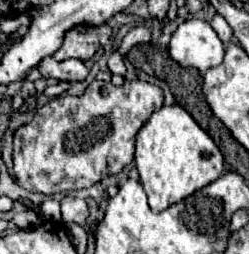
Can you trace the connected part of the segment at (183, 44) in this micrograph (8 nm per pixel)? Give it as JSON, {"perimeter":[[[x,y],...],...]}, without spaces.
{"perimeter":[[[185,20],[177,26],[169,42],[169,56],[183,68],[197,68],[205,72],[223,62],[223,44],[209,22]]]}

